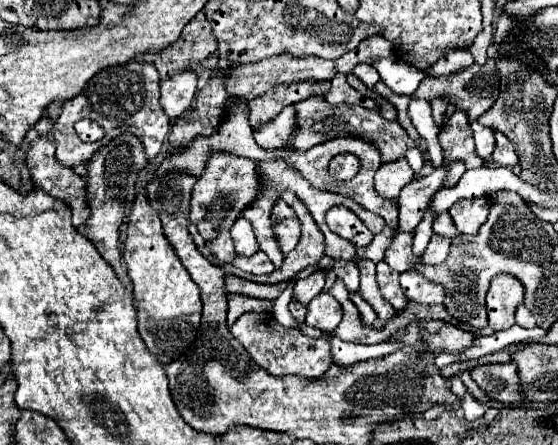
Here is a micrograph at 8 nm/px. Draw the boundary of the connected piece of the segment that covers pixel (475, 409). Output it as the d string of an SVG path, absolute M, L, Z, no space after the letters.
M467 393L465 397L463 397L463 401L461 401L461 409L463 409L463 413L465 413L465 419L467 421L475 421L475 419L481 419L483 415L485 415L485 407L477 401L477 399L473 399L473 395L471 393Z

